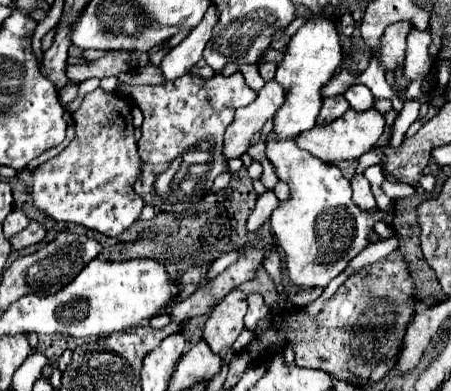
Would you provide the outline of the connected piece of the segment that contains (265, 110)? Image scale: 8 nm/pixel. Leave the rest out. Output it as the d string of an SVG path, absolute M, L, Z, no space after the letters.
M272 79L258 91L254 103L236 109L236 117L224 133L222 155L226 159L234 159L246 153L250 137L258 133L270 117L276 115L280 103L284 103L284 89Z

